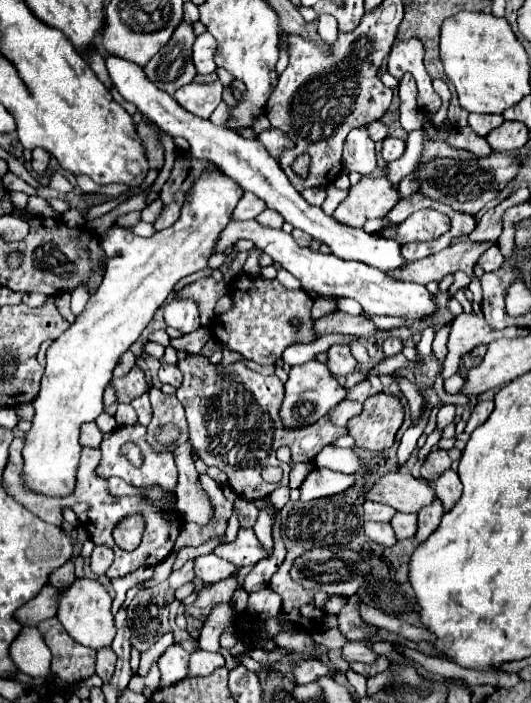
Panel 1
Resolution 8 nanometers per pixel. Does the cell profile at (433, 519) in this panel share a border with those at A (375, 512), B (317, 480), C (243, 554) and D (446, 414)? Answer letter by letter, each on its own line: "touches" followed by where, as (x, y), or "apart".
A: apart
B: apart
C: apart
D: apart

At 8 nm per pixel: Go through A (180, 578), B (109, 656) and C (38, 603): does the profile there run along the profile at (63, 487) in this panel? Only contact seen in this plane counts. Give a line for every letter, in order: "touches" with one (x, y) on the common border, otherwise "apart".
A: apart
B: apart
C: apart

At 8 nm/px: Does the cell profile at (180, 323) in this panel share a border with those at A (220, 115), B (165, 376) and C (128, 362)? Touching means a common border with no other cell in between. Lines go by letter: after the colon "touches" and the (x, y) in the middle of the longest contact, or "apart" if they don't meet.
A: apart
B: apart
C: apart

